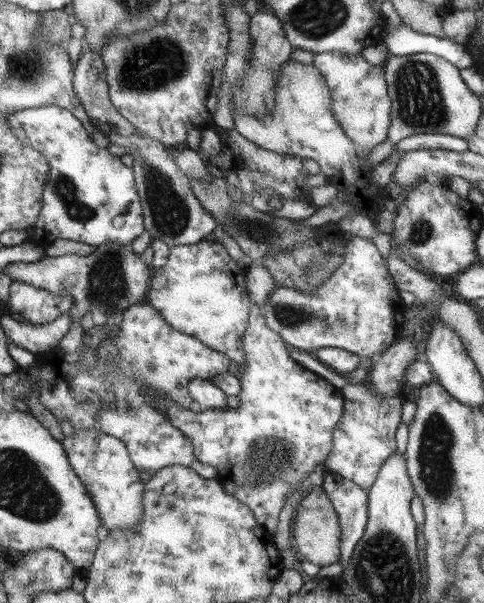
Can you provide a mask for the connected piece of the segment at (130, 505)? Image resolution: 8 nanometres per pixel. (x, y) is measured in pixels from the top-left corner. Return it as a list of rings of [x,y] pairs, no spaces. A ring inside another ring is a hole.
[[[97,429],[74,431],[73,435],[63,437],[61,444],[65,449],[65,453],[67,453],[69,464],[73,467],[73,471],[77,473],[79,479],[83,481],[83,485],[85,485],[97,508],[102,521],[102,536],[105,536],[109,530],[134,528],[134,525],[138,524],[142,518],[141,493],[144,492],[144,487],[139,477],[140,471],[135,468],[125,444],[115,436],[97,431]]]

